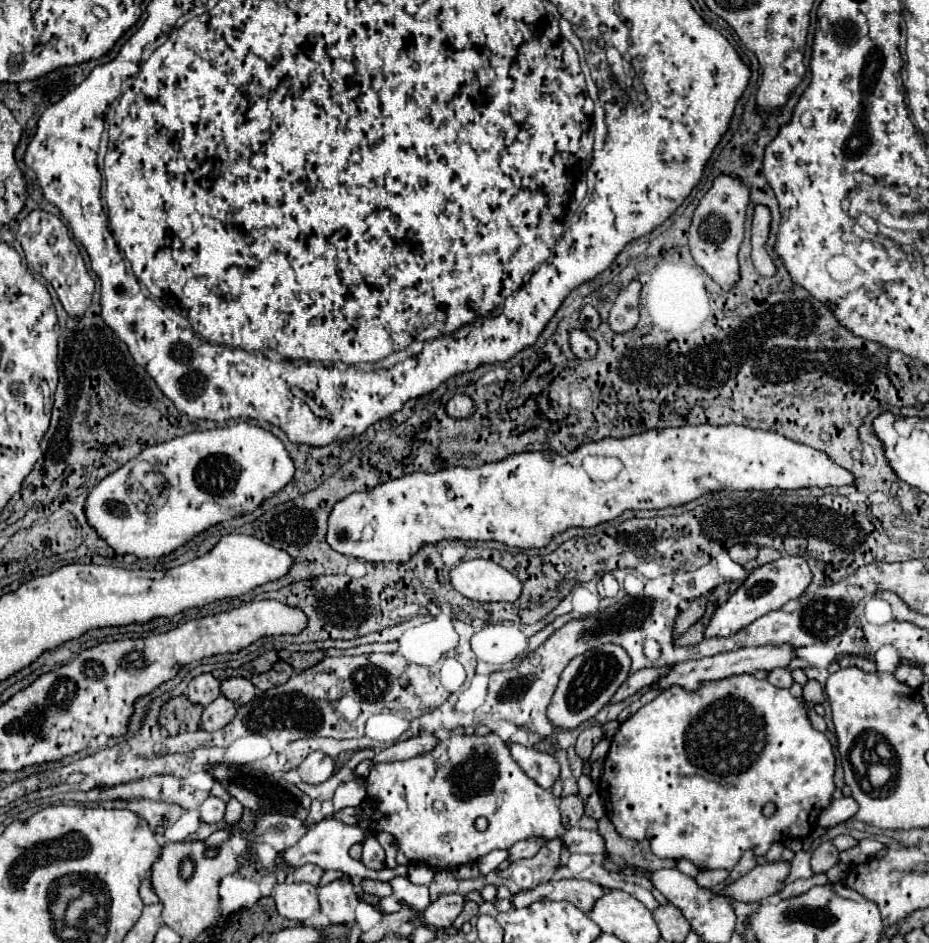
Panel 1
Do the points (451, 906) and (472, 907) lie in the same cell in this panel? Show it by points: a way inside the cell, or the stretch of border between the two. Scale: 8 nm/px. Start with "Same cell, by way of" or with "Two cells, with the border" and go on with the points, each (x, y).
Two cells, with the border (452, 929), (452, 924), (454, 923), (454, 920), (456, 920), (456, 918), (460, 915), (460, 912), (462, 912), (466, 901)

